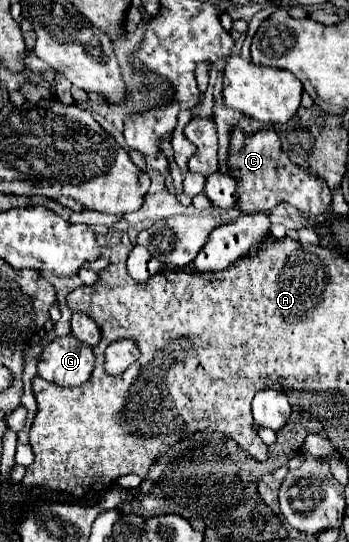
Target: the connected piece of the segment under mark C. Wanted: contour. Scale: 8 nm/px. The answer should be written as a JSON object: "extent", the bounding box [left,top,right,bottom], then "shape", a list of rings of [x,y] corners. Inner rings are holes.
{"extent":[226,129,332,215],"shape":[[[232,129],[226,165],[230,175],[238,181],[238,207],[244,215],[270,211],[278,203],[292,203],[302,213],[320,215],[332,203],[332,191],[326,181],[294,165],[282,151],[280,137],[274,129],[262,129],[250,137],[246,137],[240,129]]]}

